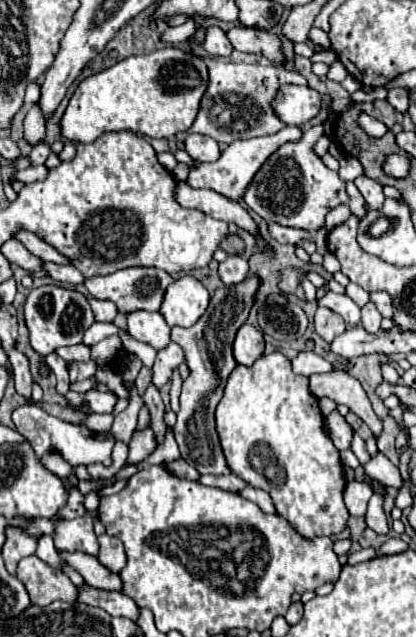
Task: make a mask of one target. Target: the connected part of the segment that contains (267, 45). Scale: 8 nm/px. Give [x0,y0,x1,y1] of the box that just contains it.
[227,26,283,62]

